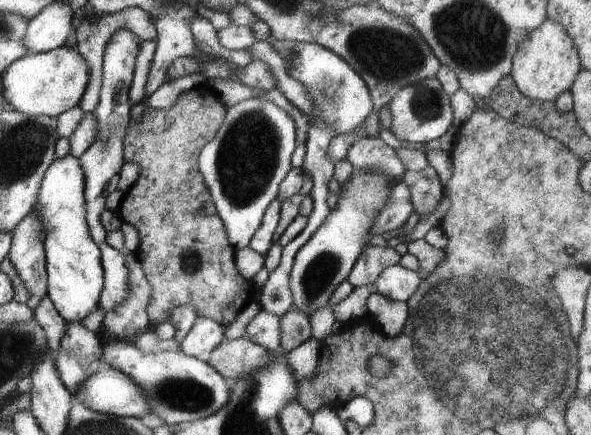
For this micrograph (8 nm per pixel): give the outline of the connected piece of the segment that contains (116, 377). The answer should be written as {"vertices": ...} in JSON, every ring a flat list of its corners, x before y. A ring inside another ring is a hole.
{"vertices":[[100,369,79,383,75,396,87,409,102,414,141,419,149,414,139,385,116,369]]}

